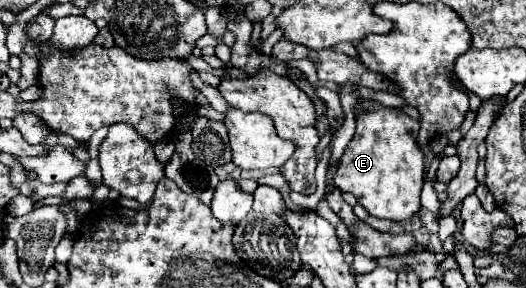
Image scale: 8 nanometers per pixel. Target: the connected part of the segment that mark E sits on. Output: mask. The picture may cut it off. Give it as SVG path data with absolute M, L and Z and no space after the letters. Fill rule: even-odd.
M375 100L357 102L355 136L345 148L333 182L343 192L351 192L359 204L375 218L403 222L419 212L419 194L425 176L425 158L417 144L419 122L397 108L387 108Z

